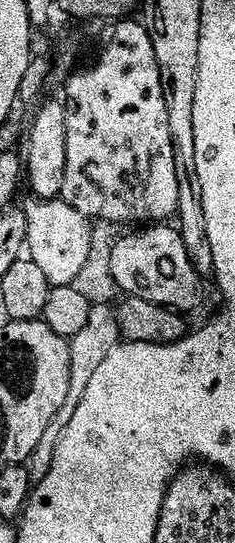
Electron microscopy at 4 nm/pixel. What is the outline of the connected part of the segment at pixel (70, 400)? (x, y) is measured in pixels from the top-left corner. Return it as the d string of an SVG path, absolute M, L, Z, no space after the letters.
M96 303L92 305L89 323L85 324L84 328L81 328L77 336L70 339L70 384L66 400L62 404L60 411L57 412L57 416L53 418L53 422L45 430L44 435L41 436L41 443L37 444L33 455L29 456L29 460L24 462L24 468L27 470L33 486L39 485L41 481L45 480L45 476L49 474L49 468L52 466L56 444L59 443L61 432L73 420L73 415L77 412L77 405L80 404L81 398L89 386L89 381L93 378L93 372L101 366L102 361L119 344L120 340L121 335L116 311L105 304Z

